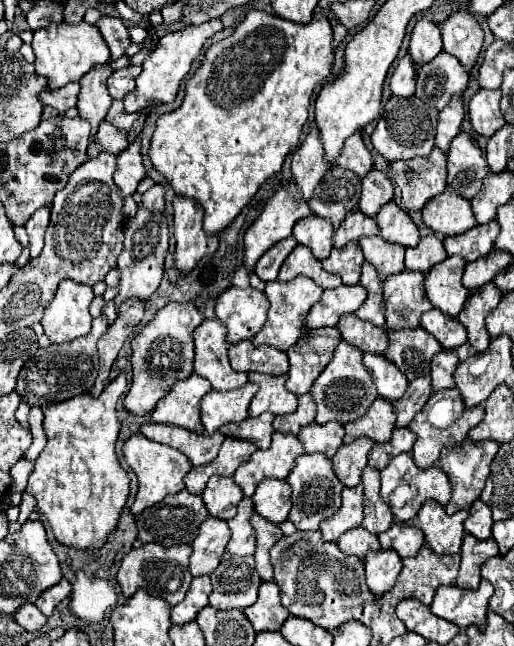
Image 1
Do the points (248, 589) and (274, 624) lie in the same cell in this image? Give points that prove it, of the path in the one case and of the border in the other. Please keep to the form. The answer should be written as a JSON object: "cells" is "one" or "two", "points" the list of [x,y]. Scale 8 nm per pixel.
{"cells":"two","points":[[244,611],[246,608],[249,608],[250,606],[252,606],[252,604],[256,603],[258,592],[263,581]]}

